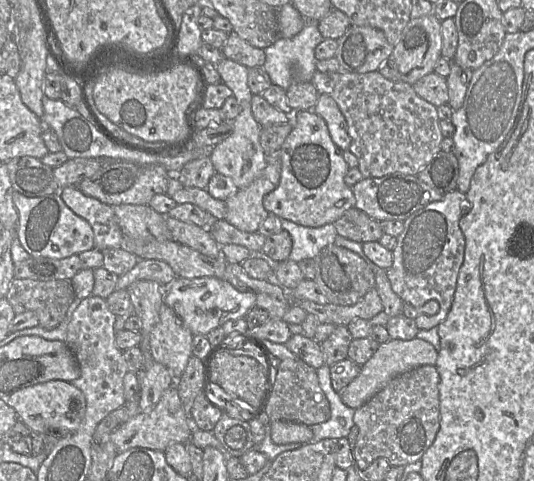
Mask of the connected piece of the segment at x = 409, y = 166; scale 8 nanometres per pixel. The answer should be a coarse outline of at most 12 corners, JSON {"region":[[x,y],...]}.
{"region":[[378,70],[330,95],[363,178],[417,175],[441,150],[437,109]]}

